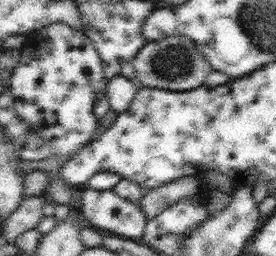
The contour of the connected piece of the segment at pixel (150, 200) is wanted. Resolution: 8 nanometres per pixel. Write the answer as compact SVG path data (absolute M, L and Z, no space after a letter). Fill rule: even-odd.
M196 176L182 177L181 179L164 183L160 187L148 189L139 203L144 215L152 219L164 208L174 205L177 201L199 193L200 181Z

